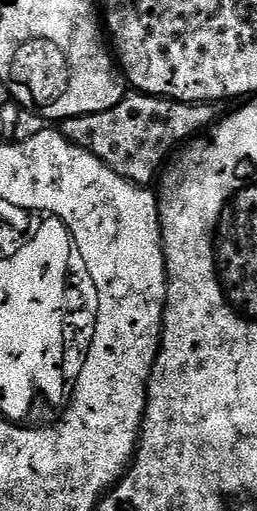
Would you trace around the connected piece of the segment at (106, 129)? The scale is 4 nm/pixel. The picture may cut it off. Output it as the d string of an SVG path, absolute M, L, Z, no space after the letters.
M130 92L120 100L120 104L104 112L61 119L60 133L72 144L92 152L92 156L99 158L124 180L149 187L150 181L159 177L164 163L176 148L214 125L214 110L213 105L205 102L174 102L171 98Z

